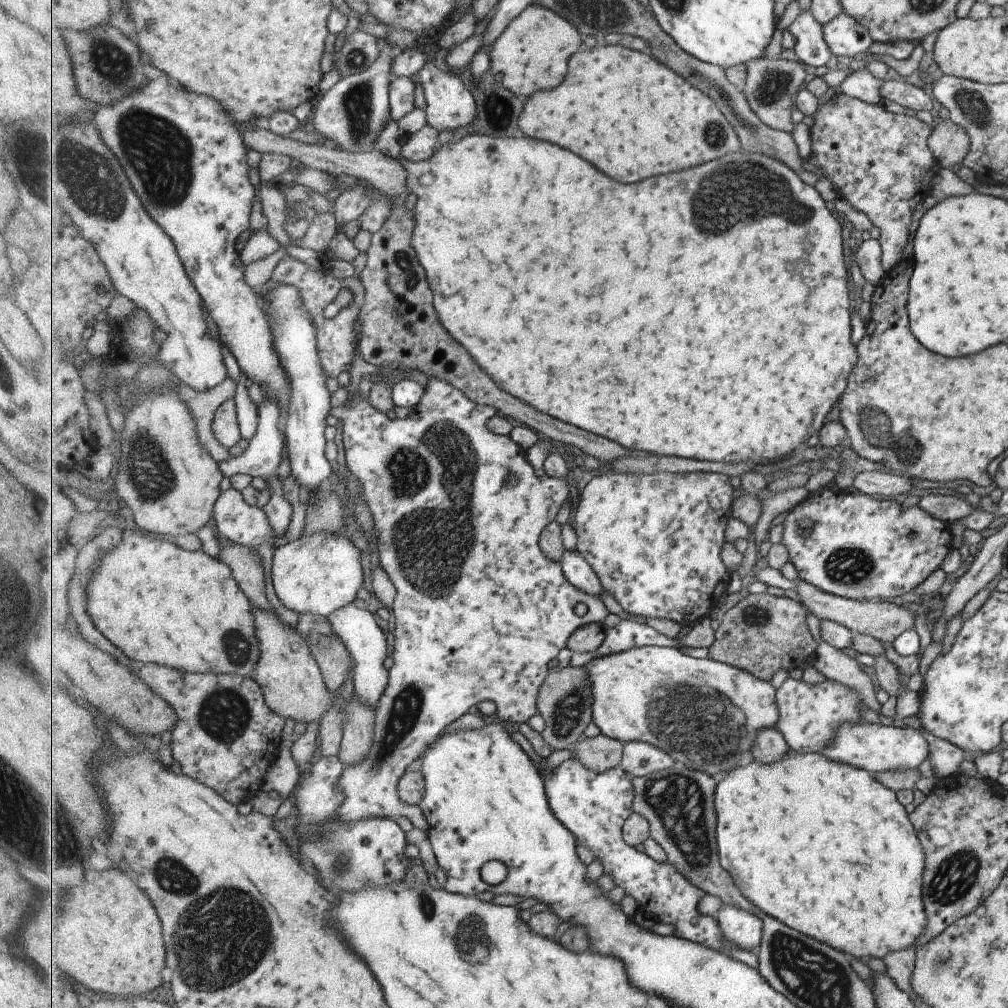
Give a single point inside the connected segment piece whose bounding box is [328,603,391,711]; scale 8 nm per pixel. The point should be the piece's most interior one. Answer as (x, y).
(360, 629)

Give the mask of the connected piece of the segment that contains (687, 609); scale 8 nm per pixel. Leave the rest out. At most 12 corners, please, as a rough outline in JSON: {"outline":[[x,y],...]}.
{"outline":[[597,476],[578,550],[632,614],[700,622],[728,594],[737,489]]}

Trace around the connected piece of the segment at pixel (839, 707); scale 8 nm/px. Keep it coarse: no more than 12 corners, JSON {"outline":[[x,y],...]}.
{"outline":[[789,677],[779,730],[792,750],[820,754],[861,698],[828,679]]}

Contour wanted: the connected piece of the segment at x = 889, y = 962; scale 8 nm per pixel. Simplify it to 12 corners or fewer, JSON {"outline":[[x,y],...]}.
{"outline":[[916,949],[888,953],[886,973],[903,993],[912,993]]}

